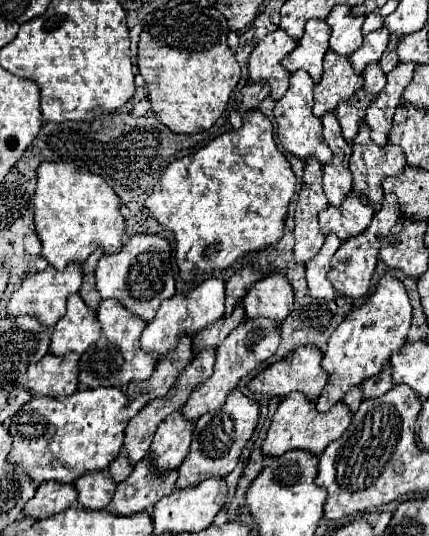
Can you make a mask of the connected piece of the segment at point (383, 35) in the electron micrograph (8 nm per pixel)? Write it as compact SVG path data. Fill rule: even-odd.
M385 26L367 34L361 48L351 54L353 68L361 74L369 62L377 62L381 58L381 54L385 52L387 42L389 42L389 30Z

